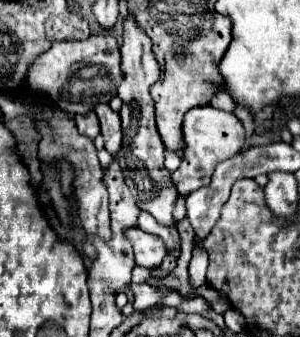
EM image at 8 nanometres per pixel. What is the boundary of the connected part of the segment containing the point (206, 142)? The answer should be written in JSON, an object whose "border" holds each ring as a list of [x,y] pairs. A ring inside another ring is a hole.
{"border":[[[211,105],[195,107],[195,109],[187,111],[185,121],[183,121],[183,135],[185,135],[185,143],[187,143],[187,147],[183,151],[183,161],[181,161],[179,169],[171,175],[175,187],[181,195],[187,195],[193,189],[201,189],[201,187],[209,185],[213,167],[217,163],[237,155],[241,151],[241,147],[245,145],[243,123],[233,113],[219,111]]]}

